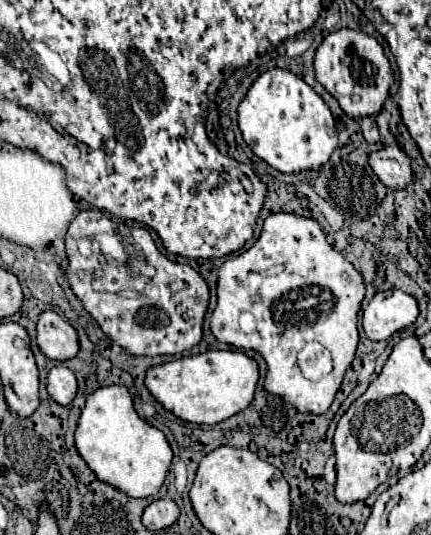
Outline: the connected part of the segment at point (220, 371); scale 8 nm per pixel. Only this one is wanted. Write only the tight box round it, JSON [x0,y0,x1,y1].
[145,351,259,425]

